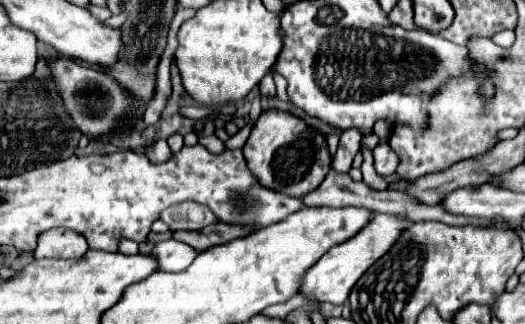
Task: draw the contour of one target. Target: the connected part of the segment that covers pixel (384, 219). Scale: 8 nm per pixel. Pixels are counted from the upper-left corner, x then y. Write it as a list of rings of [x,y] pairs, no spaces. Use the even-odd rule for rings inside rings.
[[[375,214],[373,220],[353,238],[349,238],[343,244],[333,246],[313,268],[307,270],[303,284],[301,284],[301,294],[309,298],[317,298],[319,302],[331,302],[331,304],[343,304],[355,286],[355,282],[379,260],[391,246],[399,240],[399,236],[411,228],[411,220],[401,220],[391,214]]]

